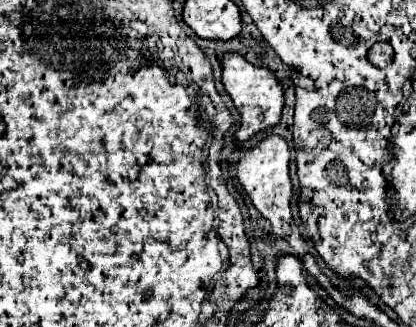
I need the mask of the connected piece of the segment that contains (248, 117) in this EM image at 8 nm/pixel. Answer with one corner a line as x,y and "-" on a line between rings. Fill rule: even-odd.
226,53
222,61
222,83
224,83
226,93
232,97
236,109
242,115
242,125
236,133
238,141
248,141
260,131
268,127
276,127
280,123
282,107
284,107
284,91
270,69
256,67
238,53

